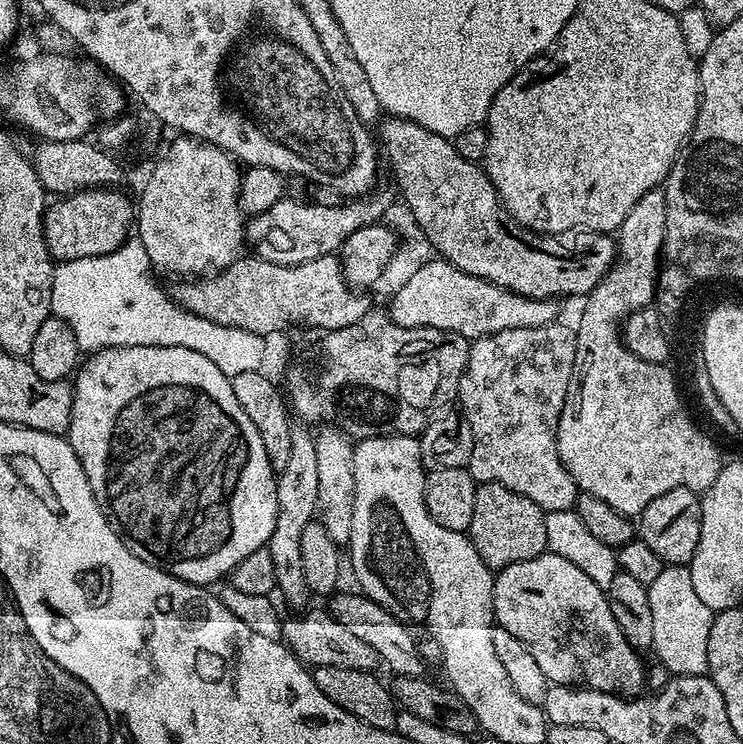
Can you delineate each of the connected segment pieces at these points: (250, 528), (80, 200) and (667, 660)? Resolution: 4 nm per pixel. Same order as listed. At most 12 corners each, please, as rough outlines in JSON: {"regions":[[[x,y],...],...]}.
{"regions":[[[91,353],[66,439],[189,586],[265,547],[277,473],[229,376]],[[115,187],[49,203],[53,261],[118,250],[134,232],[134,200]],[[688,566],[648,585],[651,651],[672,676],[703,676],[714,613]]]}

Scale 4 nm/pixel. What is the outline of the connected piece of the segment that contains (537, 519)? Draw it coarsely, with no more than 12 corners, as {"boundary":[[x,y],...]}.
{"boundary":[[477,483],[467,537],[489,568],[546,550],[544,511]]}

